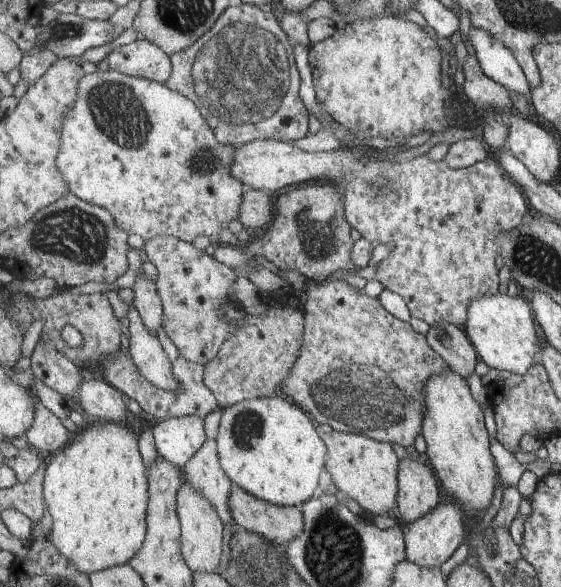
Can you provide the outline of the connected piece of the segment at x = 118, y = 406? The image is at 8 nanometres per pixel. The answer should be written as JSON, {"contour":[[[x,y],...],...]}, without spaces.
{"contour":[[[92,378],[83,380],[80,389],[80,404],[93,420],[122,422],[128,414],[126,396],[107,380]]]}

